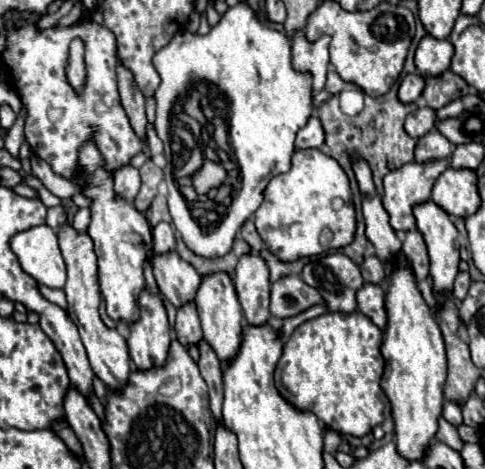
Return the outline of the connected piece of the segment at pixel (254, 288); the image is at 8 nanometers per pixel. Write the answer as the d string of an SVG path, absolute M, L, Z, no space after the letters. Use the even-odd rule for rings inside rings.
M247 252L235 268L235 290L249 324L265 324L269 320L269 268L259 252Z

